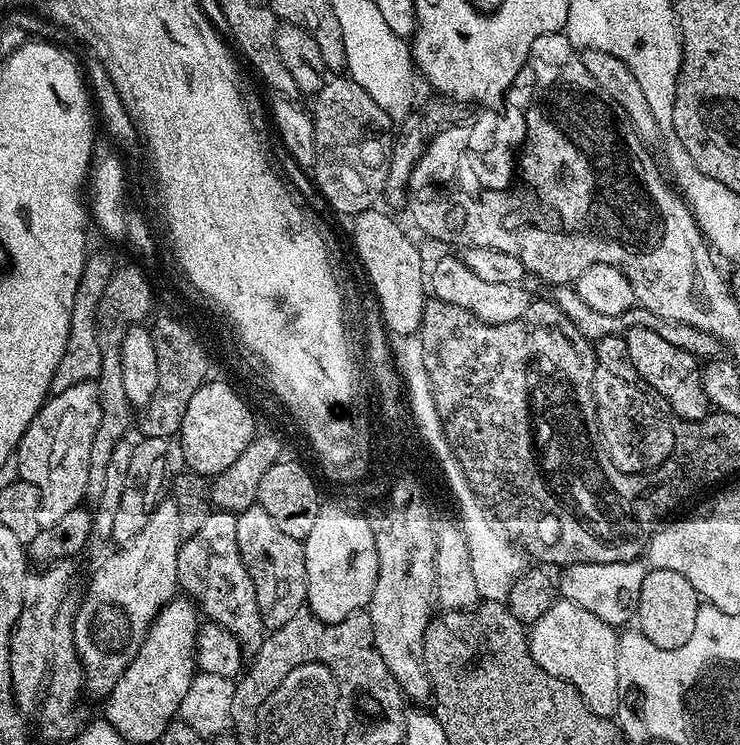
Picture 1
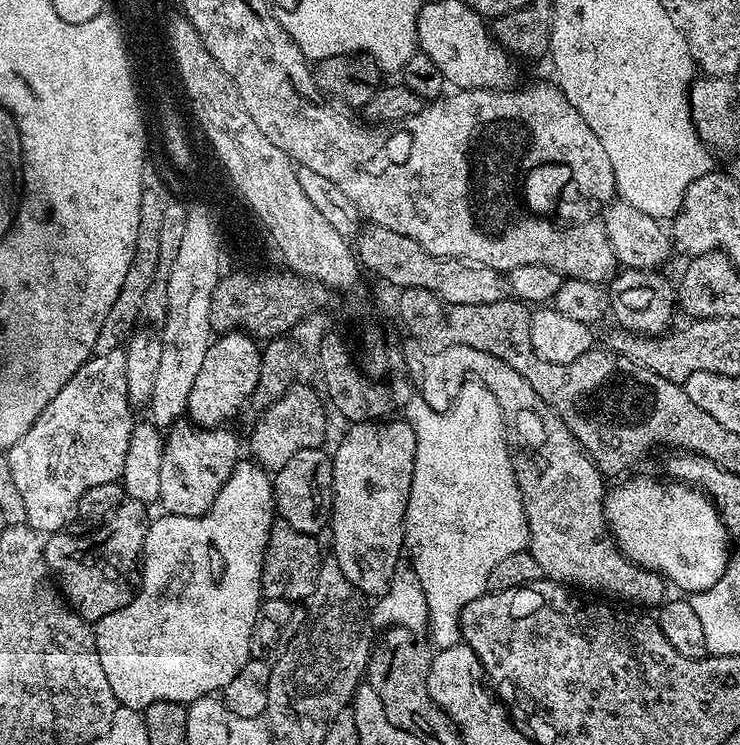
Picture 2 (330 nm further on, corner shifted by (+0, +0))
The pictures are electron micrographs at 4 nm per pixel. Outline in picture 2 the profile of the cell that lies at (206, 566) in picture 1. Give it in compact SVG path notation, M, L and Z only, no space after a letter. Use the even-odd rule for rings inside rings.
M191 422L171 425L164 436L164 453L162 454L162 490L159 503L165 504L167 511L174 516L204 516L214 506L222 486L230 478L236 465L241 463L240 440L231 432L231 427L199 428Z

